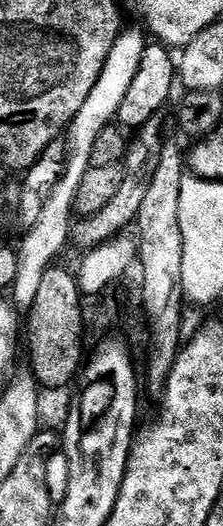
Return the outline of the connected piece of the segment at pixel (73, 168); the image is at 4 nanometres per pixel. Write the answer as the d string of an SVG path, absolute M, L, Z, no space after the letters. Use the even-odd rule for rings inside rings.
M127 28L123 30L121 36L113 45L112 51L107 58L105 67L84 101L84 105L72 117L71 125L68 131L72 143L70 153L64 161L64 170L62 181L57 185L54 195L46 203L44 211L40 214L40 219L32 228L27 230L28 234L24 239L24 249L20 260L20 274L26 279L35 280L41 277L51 265L58 253L69 244L71 238L71 227L74 222L72 209L75 210L77 196L82 185L83 178L92 166L92 155L94 145L98 137L104 132L105 128L111 126L111 123L119 116L126 94L138 75L138 68L142 63L142 57L145 55L145 49L148 46L148 40L138 29ZM54 259L54 260L53 260Z

